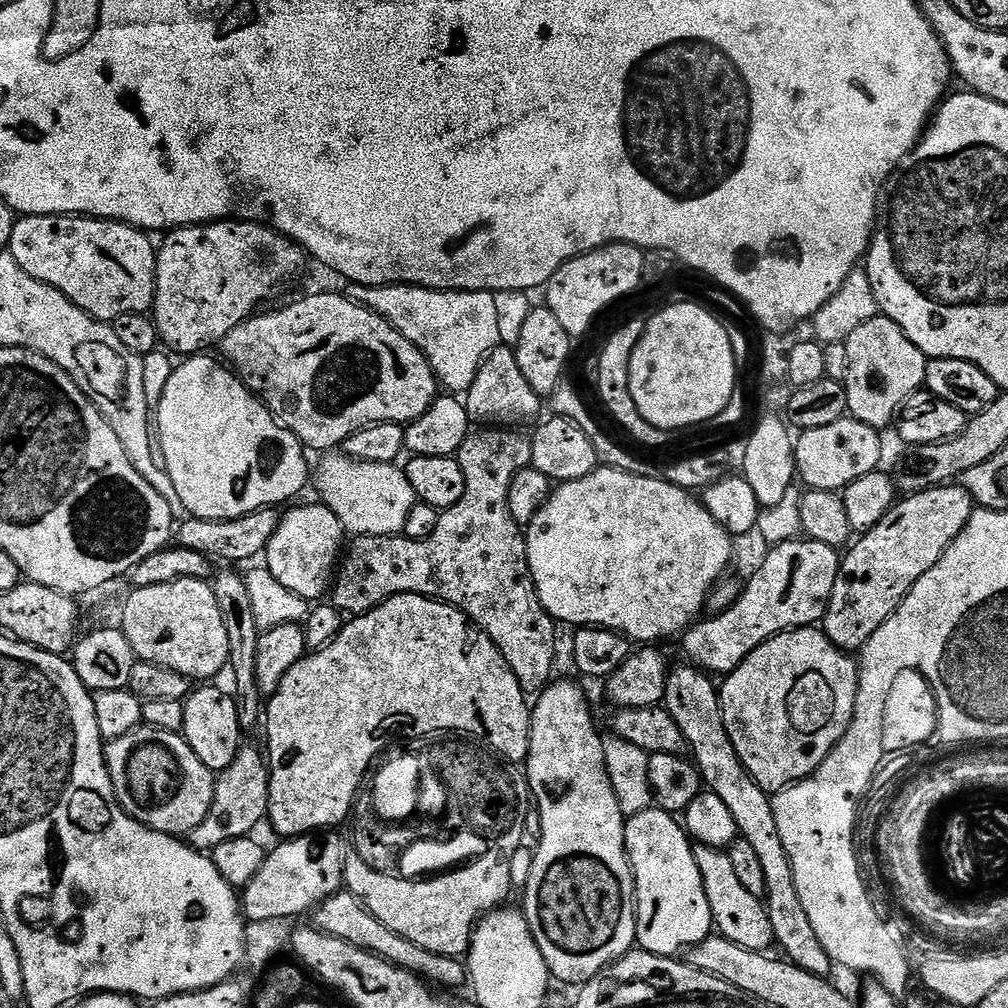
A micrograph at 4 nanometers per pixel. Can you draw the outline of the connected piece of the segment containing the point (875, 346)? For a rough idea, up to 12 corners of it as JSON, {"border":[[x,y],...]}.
{"border":[[878,314],[844,344],[851,419],[877,430],[929,357]]}

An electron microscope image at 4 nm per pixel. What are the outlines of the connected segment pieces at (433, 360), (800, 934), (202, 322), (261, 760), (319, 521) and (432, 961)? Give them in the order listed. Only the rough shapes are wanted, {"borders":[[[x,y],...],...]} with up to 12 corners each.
{"borders":[[[348,284],[466,394],[501,347],[491,292]],[[669,671],[662,704],[707,791],[758,854],[775,943],[831,977],[772,796],[738,758],[713,677]],[[250,220],[173,228],[156,253],[160,344],[219,345],[304,268]],[[241,747],[186,840],[208,854],[268,814],[263,751]],[[324,503],[281,515],[266,567],[309,602],[329,591],[346,544]],[[341,890],[315,927],[448,988],[465,987],[463,959],[427,952]]]}

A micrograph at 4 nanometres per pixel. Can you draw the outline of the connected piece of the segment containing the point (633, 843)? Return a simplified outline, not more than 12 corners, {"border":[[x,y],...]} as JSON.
{"border":[[625,819],[636,944],[675,957],[713,935],[683,823]]}

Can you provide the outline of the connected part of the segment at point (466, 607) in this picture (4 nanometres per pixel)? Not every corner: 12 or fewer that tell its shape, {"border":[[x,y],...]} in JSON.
{"border":[[523,431],[458,453],[466,494],[424,540],[355,537],[330,602],[452,604],[525,693],[548,687],[558,624],[538,598],[510,486]]}

